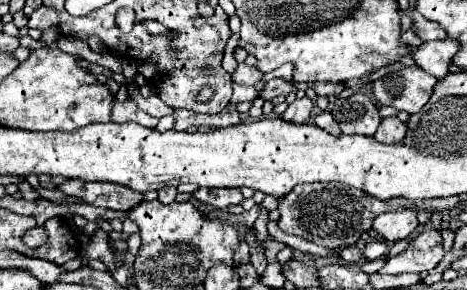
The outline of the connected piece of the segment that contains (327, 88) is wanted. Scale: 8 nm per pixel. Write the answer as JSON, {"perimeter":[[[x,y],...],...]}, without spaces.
{"perimeter":[[[313,82],[311,88],[315,90],[319,96],[336,96],[345,89],[344,83],[331,82]]]}

